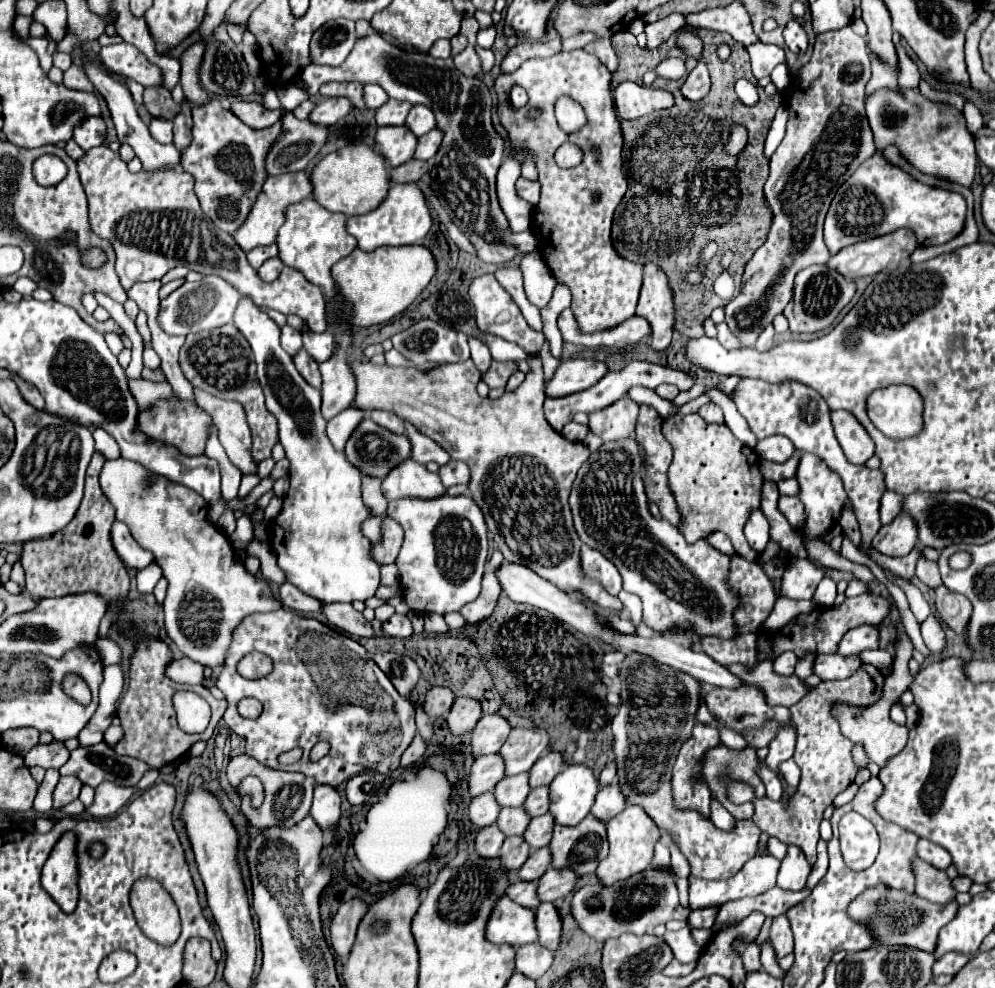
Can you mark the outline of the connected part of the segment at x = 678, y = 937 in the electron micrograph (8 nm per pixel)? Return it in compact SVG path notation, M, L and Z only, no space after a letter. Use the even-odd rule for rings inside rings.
M682 928L678 932L666 932L664 942L668 942L668 946L678 962L684 962L684 964L694 962L700 956L700 946L694 944L688 928Z

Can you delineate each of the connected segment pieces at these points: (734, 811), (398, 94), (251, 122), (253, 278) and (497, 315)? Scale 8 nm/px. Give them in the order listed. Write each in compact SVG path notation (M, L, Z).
M720 744L720 746L710 748L710 750L704 754L704 758L702 758L702 768L700 768L700 772L698 772L698 778L700 778L702 784L706 784L706 786L710 788L710 794L712 794L736 820L748 820L748 818L752 818L752 814L754 814L754 802L746 802L746 804L740 804L740 806L732 804L732 802L726 798L726 790L724 790L724 784L722 784L722 778L720 778L720 776L722 776L722 774L730 774L730 776L736 778L736 780L746 780L746 782L750 782L750 784L754 786L754 790L756 790L756 798L762 798L762 796L764 796L764 782L762 782L762 778L758 776L758 766L760 766L760 758L758 758L758 754L756 754L756 748L746 746L744 750L732 750L732 748L724 746L724 744Z
M380 34L358 38L346 62L334 68L334 72L336 82L374 82L382 86L390 98L432 106L438 128L444 130L444 142L432 164L432 188L446 214L452 216L452 222L474 244L482 262L502 266L516 258L518 252L534 252L538 248L532 232L510 230L498 204L496 174L504 160L506 142L492 126L492 94L482 78L464 76L452 58L442 60L404 50Z
M236 100L230 110L250 128L268 128L280 120L280 110L268 110L254 100Z
M98 146L98 148L88 150L84 154L84 158L78 160L78 174L80 174L82 186L84 186L86 196L88 196L88 216L90 216L92 232L98 238L112 242L112 248L116 252L116 272L120 276L124 290L128 290L128 286L132 286L134 282L140 282L140 280L160 280L174 266L188 266L190 270L196 270L200 274L216 274L216 276L224 278L242 296L252 296L256 306L272 308L272 310L278 310L286 316L288 314L300 316L312 332L326 332L328 330L324 296L322 296L320 288L312 286L300 270L290 268L290 266L284 266L282 274L272 284L262 282L258 278L256 270L248 264L244 250L240 250L240 246L234 242L234 238L228 232L218 230L214 226L214 222L202 212L198 198L194 194L192 176L188 172L184 172L184 170L158 170L158 172L148 174L146 170L140 170L140 172L132 174L126 168L126 162L120 160L118 152L112 152L108 146Z
M480 276L476 278L472 284L470 284L470 300L476 308L476 322L478 322L478 328L482 332L488 332L488 334L496 334L508 342L514 342L518 346L522 346L528 354L538 354L540 348L542 348L542 342L544 342L544 334L542 332L536 332L532 330L520 308L514 304L514 300L510 298L510 294L496 282L494 276Z

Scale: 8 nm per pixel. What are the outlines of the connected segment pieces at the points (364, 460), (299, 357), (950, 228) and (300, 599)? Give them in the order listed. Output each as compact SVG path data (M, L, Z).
M366 418L348 440L346 454L360 472L382 478L396 462L410 456L410 446L406 436L392 434Z
M302 350L300 354L296 354L296 358L292 358L294 364L296 364L296 370L302 374L302 378L314 386L314 388L320 388L322 386L322 378L320 378L320 370L318 370L318 364Z
M876 152L838 188L826 214L824 242L830 254L838 254L850 244L882 236L898 228L910 228L916 232L918 244L942 244L962 230L964 218L966 202L960 194L920 184L900 168L884 162L880 152Z
M290 582L280 584L278 592L280 592L280 602L286 608L292 608L298 612L312 612L312 614L320 612L320 602L316 598L306 596L300 590L296 590L296 586L292 586Z

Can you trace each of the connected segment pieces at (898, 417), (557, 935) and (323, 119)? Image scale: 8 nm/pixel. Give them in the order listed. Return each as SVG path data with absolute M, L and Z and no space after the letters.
M908 384L886 386L868 398L868 416L886 438L908 440L924 428L924 400Z
M542 902L536 908L536 928L540 930L540 942L546 948L556 950L560 946L562 918L560 918L560 912L556 910L556 906L552 902Z
M326 98L324 102L320 102L312 114L310 114L310 122L314 124L322 124L322 126L332 126L338 120L342 120L344 116L348 116L354 110L354 104L348 98Z

